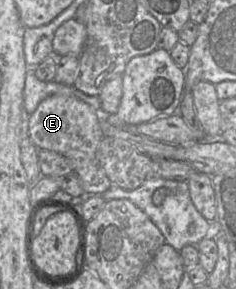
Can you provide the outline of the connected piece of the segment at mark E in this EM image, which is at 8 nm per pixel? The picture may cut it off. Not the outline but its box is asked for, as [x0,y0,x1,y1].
[29,95,111,194]

